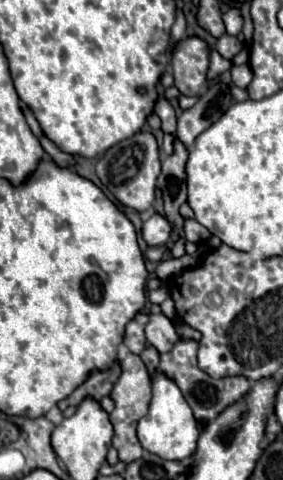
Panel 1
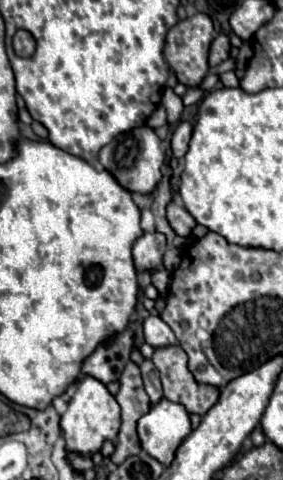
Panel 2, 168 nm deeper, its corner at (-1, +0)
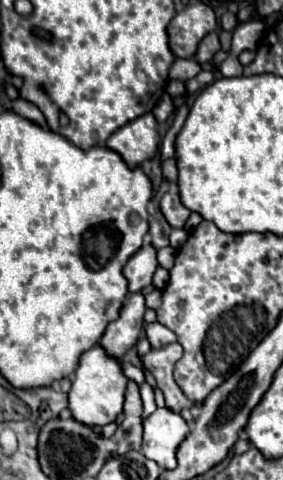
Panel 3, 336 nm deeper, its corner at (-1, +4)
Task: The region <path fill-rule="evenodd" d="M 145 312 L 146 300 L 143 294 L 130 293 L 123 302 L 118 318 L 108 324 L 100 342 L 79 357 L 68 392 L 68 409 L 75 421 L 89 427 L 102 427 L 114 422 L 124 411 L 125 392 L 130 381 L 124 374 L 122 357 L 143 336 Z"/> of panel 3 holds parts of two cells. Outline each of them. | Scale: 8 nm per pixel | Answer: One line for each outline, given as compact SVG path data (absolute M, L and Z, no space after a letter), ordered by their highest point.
M130 293L123 302L118 318L108 324L98 344L111 356L122 358L143 336L145 312L143 294Z
M96 344L79 357L79 362L72 376L71 390L68 392L68 409L75 421L89 427L105 426L114 422L124 411L124 400L129 378L124 374L122 358L115 358Z

